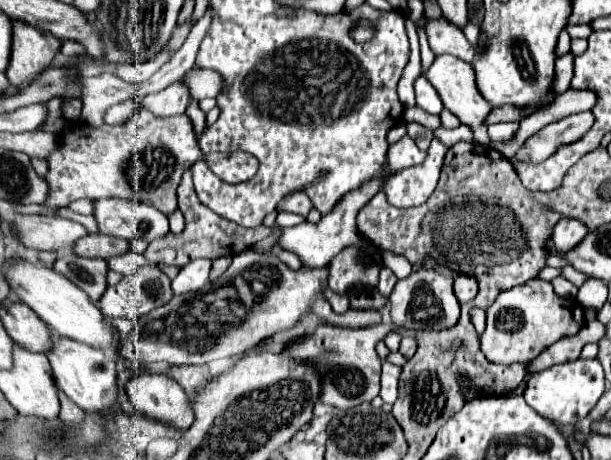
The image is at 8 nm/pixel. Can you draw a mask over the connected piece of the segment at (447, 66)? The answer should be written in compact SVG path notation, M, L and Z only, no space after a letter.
M436 56L434 64L428 68L426 78L430 80L430 84L436 88L436 92L440 94L440 100L444 104L446 110L450 110L452 114L456 114L460 118L462 124L468 124L474 130L474 140L480 144L486 144L486 126L482 126L486 114L492 110L490 104L480 96L476 82L474 82L474 74L472 74L472 64L470 62L460 62L460 58L452 58L452 56Z

